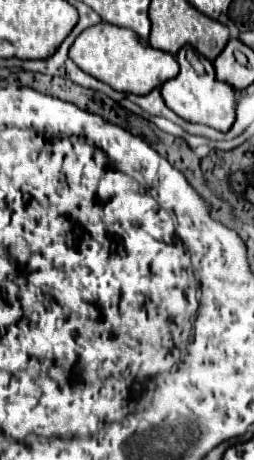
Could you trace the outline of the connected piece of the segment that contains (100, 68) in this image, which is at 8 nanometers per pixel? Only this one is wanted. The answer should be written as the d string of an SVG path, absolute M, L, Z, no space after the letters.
M104 21L94 27L88 27L78 35L74 45L70 47L70 59L84 73L96 77L98 81L104 81L106 85L122 93L146 95L152 89L166 83L168 79L174 79L178 75L178 63L170 53L152 49L146 41L136 37L134 31Z

